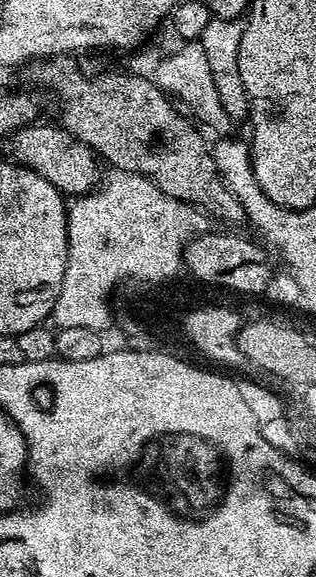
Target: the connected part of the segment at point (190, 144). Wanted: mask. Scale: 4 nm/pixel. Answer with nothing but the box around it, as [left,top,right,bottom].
[28,56,246,221]

